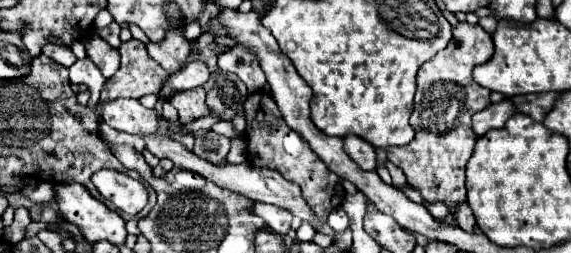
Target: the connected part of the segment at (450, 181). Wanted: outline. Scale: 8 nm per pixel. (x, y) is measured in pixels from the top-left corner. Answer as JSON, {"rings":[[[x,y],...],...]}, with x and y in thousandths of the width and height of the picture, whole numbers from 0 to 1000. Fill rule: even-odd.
{"rings":[[[806,87],[795,111],[795,142],[788,158],[788,174],[781,182],[781,198],[767,206],[753,245],[743,245],[732,277],[729,300],[729,387],[725,387],[725,443],[718,458],[718,490],[729,514],[729,545],[711,569],[711,577],[680,577],[680,632],[687,648],[694,648],[697,664],[704,664],[704,680],[715,704],[715,727],[725,735],[750,798],[771,791],[778,798],[792,838],[802,822],[802,806],[809,806],[816,791],[816,640],[827,617],[830,569],[834,569],[834,538],[823,506],[827,490],[827,458],[841,435],[848,435],[851,419],[858,419],[858,356],[844,348],[841,332],[830,324],[827,308],[827,277],[837,253],[848,253],[862,229],[865,213],[865,166],[858,150],[858,134],[851,134],[841,103],[823,103],[820,87]]]}

